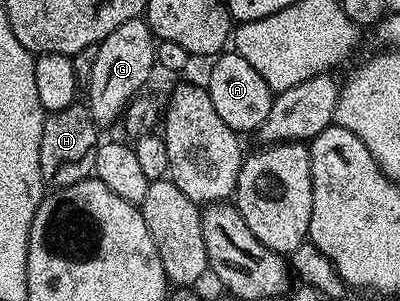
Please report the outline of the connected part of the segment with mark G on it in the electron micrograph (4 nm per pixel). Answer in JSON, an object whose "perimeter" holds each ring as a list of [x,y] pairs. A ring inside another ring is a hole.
{"perimeter":[[[143,17],[131,18],[126,20],[126,24],[118,24],[118,28],[114,28],[114,32],[110,32],[110,36],[98,44],[98,60],[94,60],[90,80],[86,83],[86,105],[97,127],[104,128],[115,118],[117,121],[128,109],[132,99],[143,91],[140,89],[147,84],[152,70],[157,69],[157,45],[157,39]]]}

